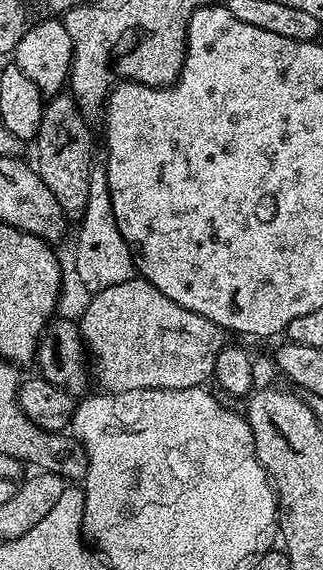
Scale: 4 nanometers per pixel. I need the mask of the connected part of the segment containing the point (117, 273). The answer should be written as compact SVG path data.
M92 163L89 174L89 202L83 211L83 217L77 222L77 242L75 244L75 272L80 282L94 294L120 285L121 282L134 279L137 262L134 251L124 240L120 230L114 226L95 228L95 212L103 214L111 211L111 196L107 193L107 170L102 163Z

